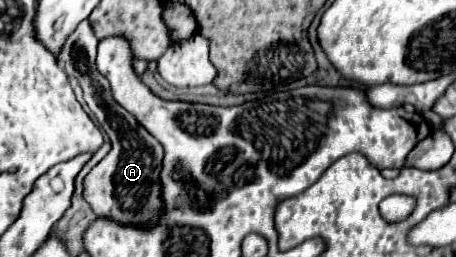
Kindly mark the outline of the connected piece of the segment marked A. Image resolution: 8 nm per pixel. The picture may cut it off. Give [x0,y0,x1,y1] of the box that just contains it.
[57,19,165,229]

